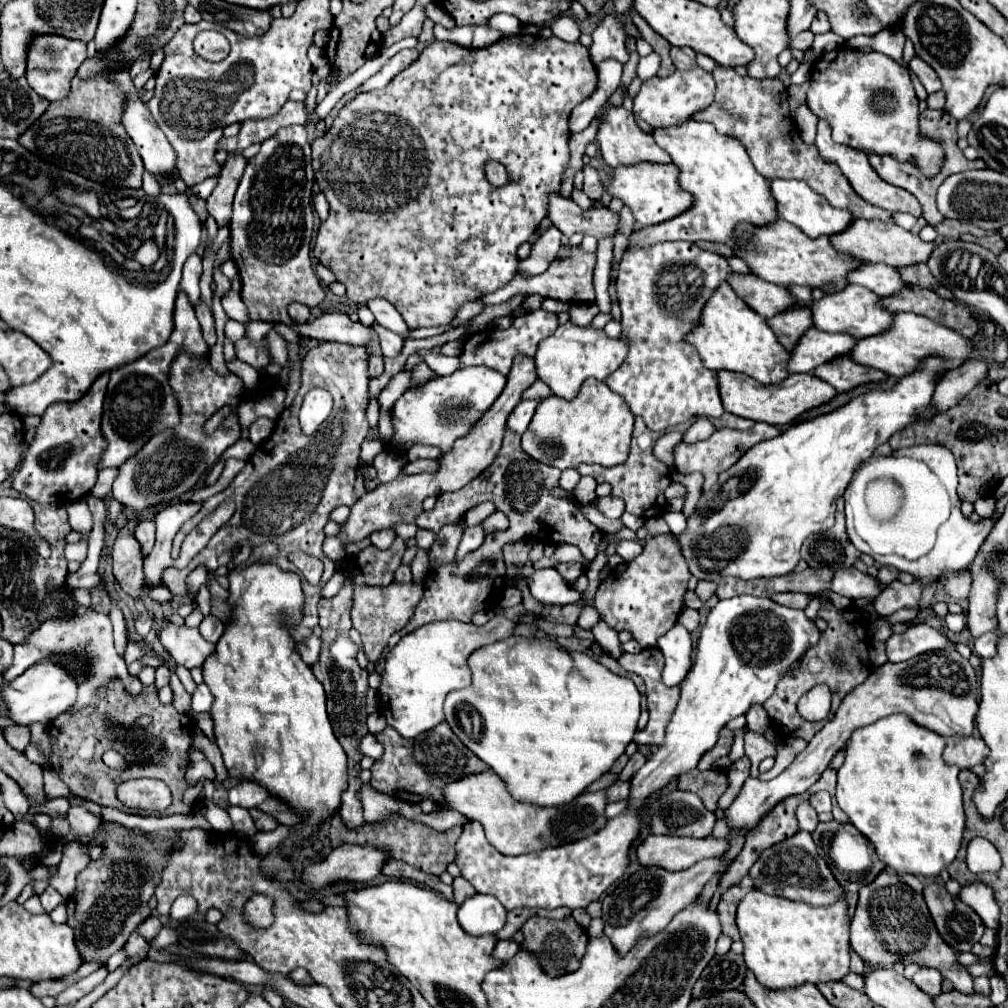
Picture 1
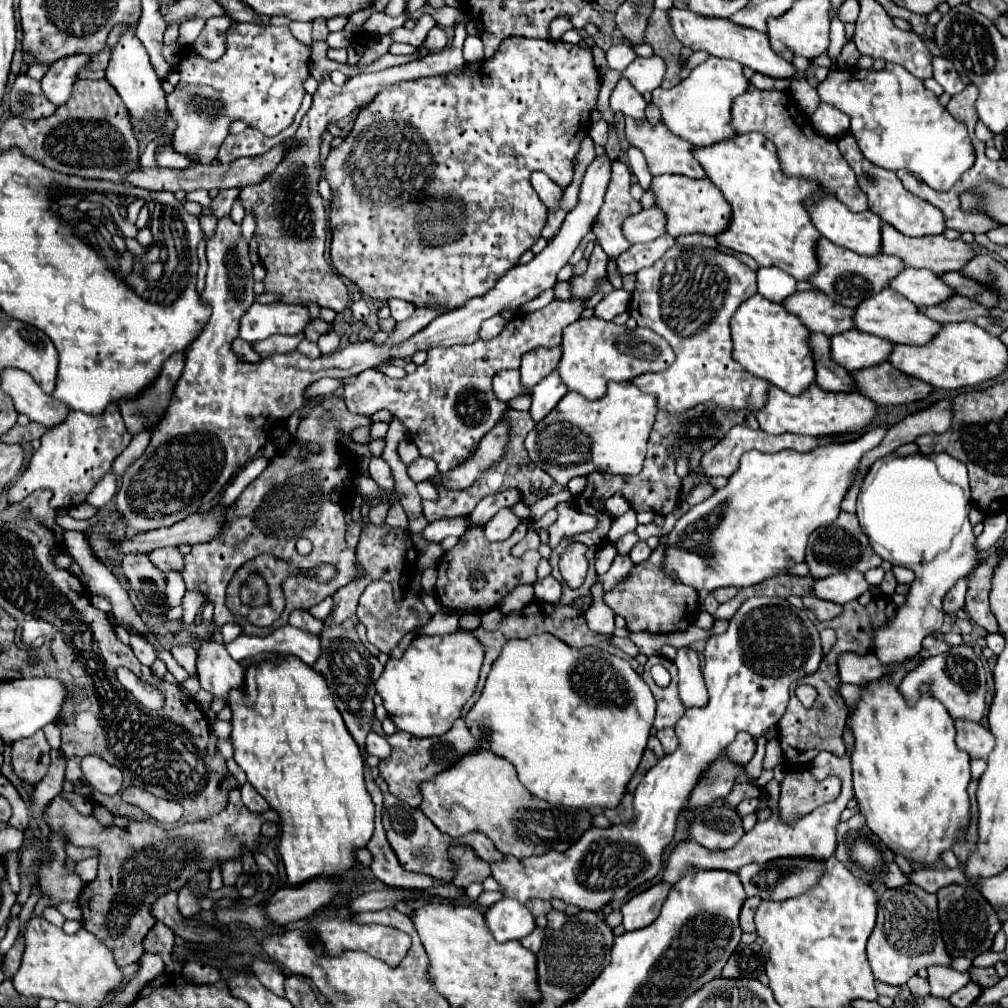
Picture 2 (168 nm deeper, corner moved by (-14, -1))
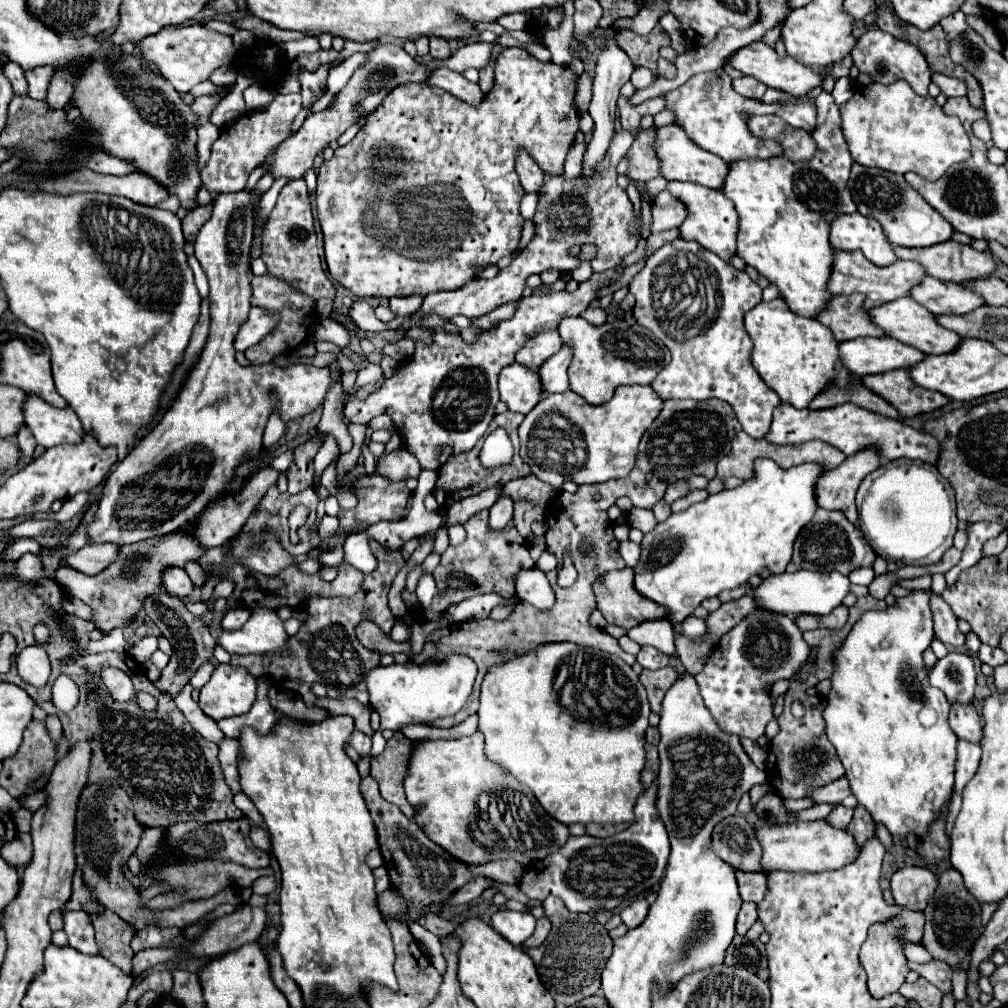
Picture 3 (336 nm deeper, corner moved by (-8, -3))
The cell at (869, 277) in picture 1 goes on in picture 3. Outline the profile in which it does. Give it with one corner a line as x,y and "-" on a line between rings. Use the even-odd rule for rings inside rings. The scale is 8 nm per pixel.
927,276
923,284
913,288
911,298
921,302
921,306
925,306
935,316
967,314
985,304
985,300
971,288
965,288
963,284
945,284
933,276

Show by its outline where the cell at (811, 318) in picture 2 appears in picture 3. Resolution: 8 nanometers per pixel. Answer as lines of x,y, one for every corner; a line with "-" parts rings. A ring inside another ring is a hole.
851,294
851,296
835,296
821,318
817,320
833,330
833,336
839,342
855,340
859,336
883,336
885,332
875,326
869,318
869,312
863,308
865,296

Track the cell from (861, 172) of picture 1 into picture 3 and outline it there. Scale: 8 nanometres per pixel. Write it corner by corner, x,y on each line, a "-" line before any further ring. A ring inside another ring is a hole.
853,164
849,176
849,190
853,194
857,210
867,218
877,220
885,228
889,242
893,242
895,246
925,248
951,240
955,232
953,226
935,208
931,208
913,188
909,188
909,184
901,174
877,168
861,168
861,164

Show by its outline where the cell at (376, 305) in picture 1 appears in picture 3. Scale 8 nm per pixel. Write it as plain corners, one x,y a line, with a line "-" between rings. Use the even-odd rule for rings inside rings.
413,294
413,296
403,296
403,298
391,298
389,300
389,308
397,314
397,316
411,316
413,312
419,312
423,304
423,296

